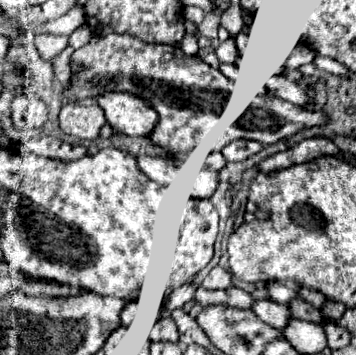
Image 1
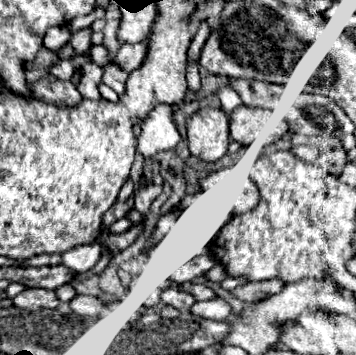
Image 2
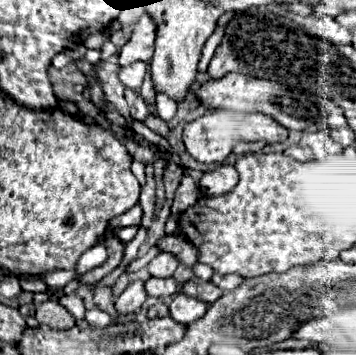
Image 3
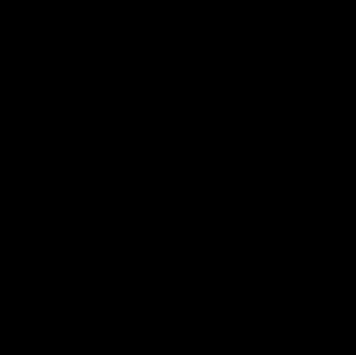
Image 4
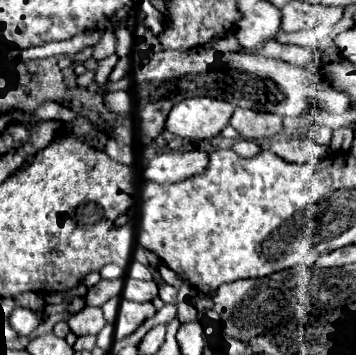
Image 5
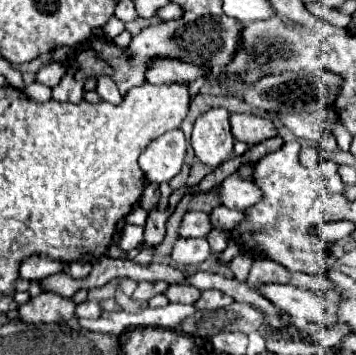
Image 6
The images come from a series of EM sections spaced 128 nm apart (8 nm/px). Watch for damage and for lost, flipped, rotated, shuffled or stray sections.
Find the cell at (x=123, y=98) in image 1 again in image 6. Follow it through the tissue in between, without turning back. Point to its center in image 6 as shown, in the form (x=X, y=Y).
(x=212, y=140)

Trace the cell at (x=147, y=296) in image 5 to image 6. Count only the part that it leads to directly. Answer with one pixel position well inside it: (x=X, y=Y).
(x=176, y=294)

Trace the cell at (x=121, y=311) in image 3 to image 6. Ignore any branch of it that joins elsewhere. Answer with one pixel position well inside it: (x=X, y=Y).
(x=145, y=291)

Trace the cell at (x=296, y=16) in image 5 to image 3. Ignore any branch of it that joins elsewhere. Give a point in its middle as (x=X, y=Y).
(x=335, y=5)

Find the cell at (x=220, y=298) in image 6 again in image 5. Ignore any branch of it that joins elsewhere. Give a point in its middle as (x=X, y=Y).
(x=190, y=339)

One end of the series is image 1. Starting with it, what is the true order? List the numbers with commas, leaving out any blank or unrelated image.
1, 5, 3, 2, 6

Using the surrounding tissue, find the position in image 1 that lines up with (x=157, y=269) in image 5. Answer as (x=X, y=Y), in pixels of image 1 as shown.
(x=192, y=279)

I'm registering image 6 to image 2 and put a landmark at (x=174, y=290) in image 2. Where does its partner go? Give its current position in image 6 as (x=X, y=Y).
(x=166, y=284)

